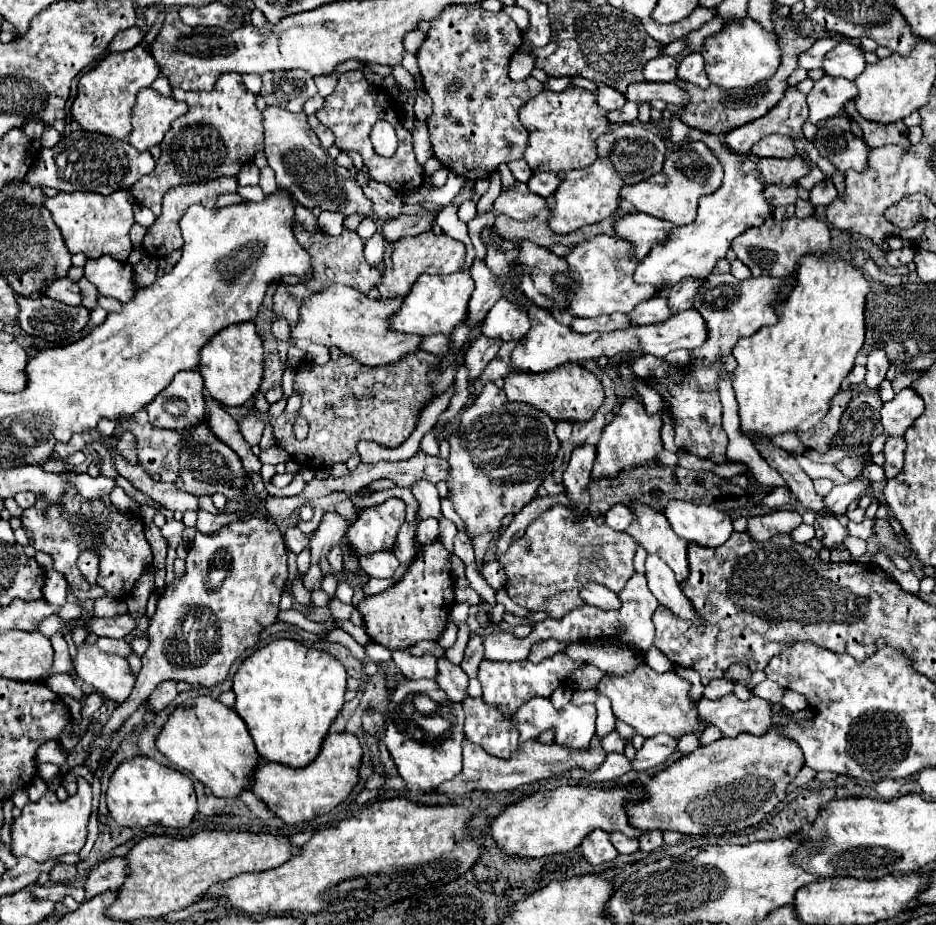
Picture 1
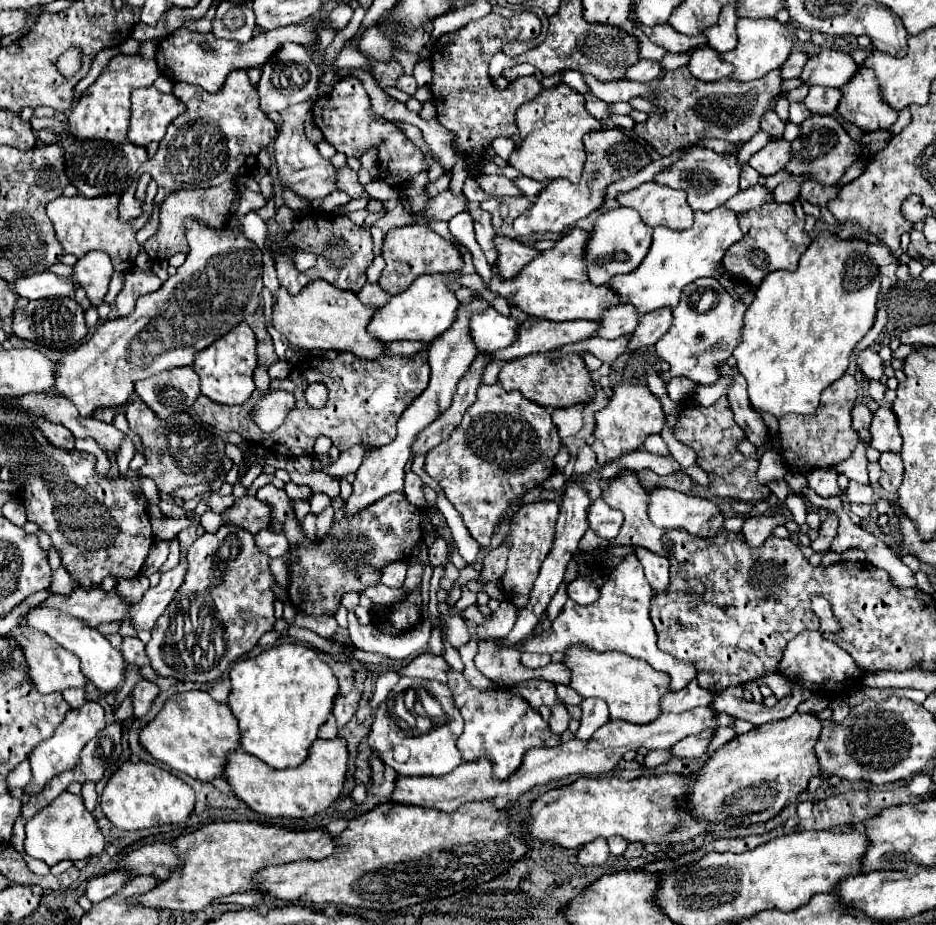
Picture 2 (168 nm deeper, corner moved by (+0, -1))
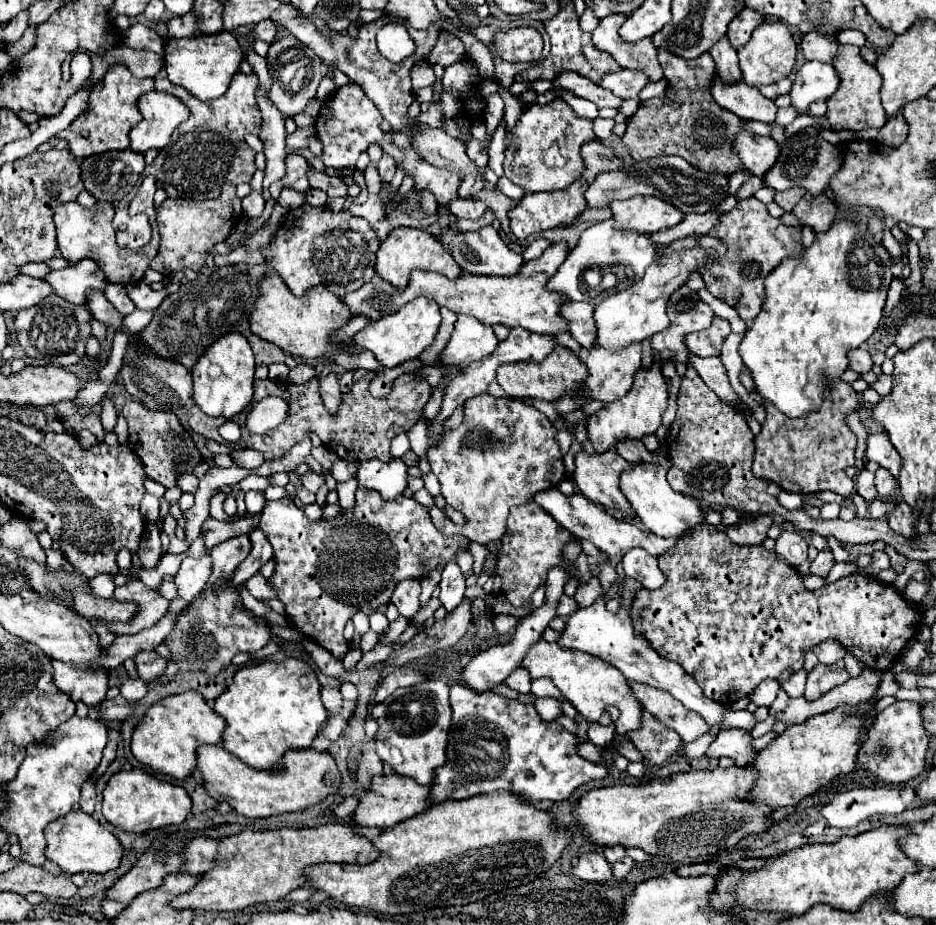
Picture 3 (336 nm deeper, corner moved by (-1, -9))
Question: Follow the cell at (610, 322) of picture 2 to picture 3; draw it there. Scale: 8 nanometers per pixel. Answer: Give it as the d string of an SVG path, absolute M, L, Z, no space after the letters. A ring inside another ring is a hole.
M568 303L562 307L562 315L568 319L568 333L586 349L596 347L594 327L594 305L590 303Z

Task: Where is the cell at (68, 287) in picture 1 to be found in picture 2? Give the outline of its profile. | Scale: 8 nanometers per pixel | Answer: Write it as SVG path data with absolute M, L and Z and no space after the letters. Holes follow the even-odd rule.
M43 271L11 285L13 293L23 299L45 299L45 297L67 297L73 295L73 285L65 277L57 277L51 271Z

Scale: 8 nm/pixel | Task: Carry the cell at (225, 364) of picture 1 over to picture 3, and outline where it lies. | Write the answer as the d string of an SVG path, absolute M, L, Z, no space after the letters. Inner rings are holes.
M234 331L224 335L202 355L202 359L192 369L194 379L194 403L212 417L234 417L246 405L250 405L254 395L254 353L248 345L248 339Z

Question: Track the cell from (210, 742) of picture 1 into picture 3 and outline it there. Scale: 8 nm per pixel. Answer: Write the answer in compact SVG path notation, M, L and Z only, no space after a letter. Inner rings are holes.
M186 691L180 695L170 695L160 699L150 707L146 717L134 729L132 735L132 755L152 767L158 773L172 775L176 779L186 779L196 771L198 749L202 743L218 745L226 729L224 717L220 717L212 707L206 705L198 691Z

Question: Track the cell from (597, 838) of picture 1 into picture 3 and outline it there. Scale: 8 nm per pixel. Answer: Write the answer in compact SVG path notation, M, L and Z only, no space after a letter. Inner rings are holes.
M582 853L572 871L584 881L608 881L612 877L612 865L602 853Z

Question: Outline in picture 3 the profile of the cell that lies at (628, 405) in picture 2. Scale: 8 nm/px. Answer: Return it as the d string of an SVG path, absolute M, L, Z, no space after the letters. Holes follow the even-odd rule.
M654 363L650 369L638 369L632 389L622 399L606 403L600 411L588 417L588 437L594 445L594 451L604 453L620 441L626 441L626 439L640 441L646 435L654 435L656 429L662 425L660 419L668 407L666 401L668 401L668 389L666 389L660 365Z

